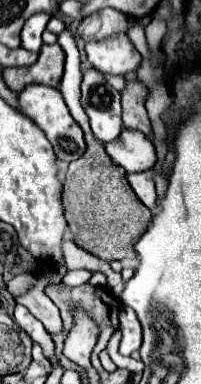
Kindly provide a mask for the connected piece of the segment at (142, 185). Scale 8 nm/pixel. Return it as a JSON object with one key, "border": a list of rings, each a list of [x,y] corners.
{"border":[[[154,169],[148,171],[140,171],[140,173],[130,173],[128,181],[134,189],[134,193],[138,195],[138,199],[148,207],[148,209],[156,209],[156,187],[154,187]]]}

